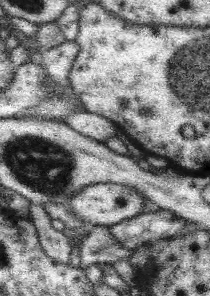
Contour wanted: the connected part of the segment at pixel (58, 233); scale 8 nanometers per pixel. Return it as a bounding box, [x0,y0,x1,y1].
[29,203,71,265]

